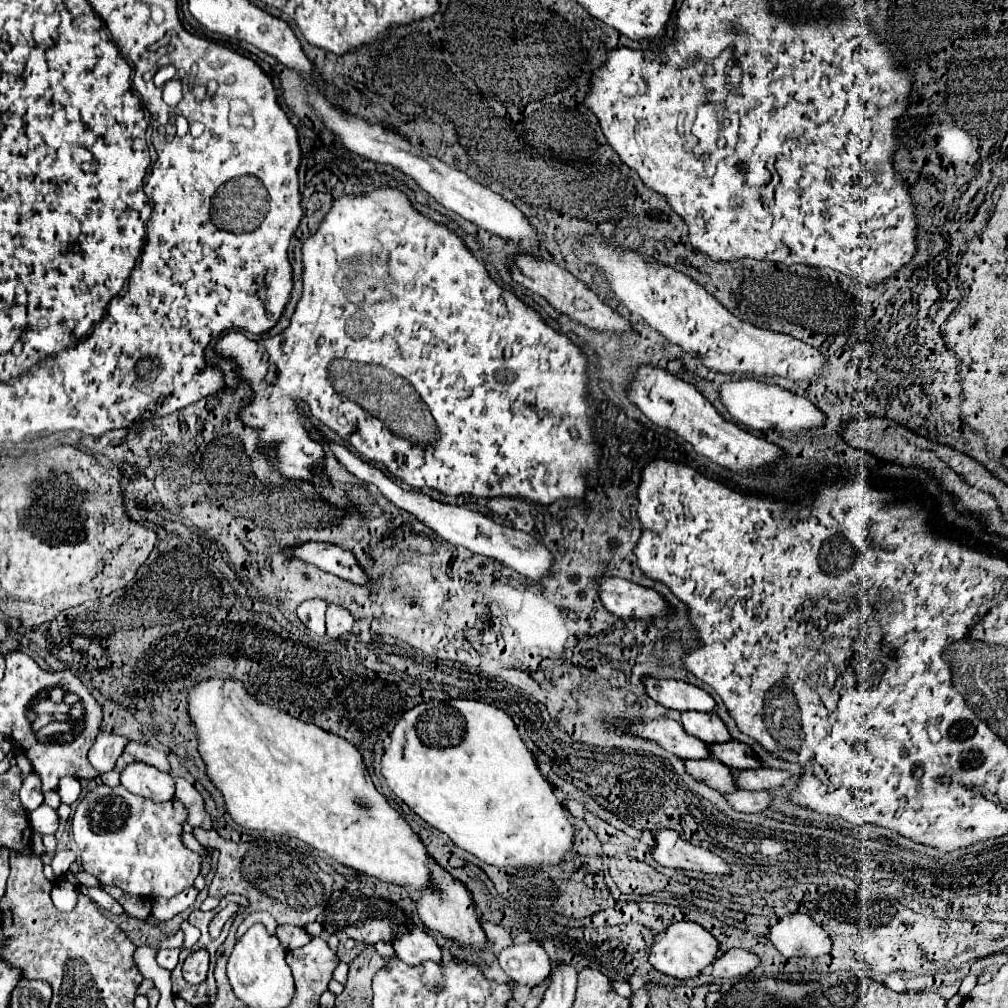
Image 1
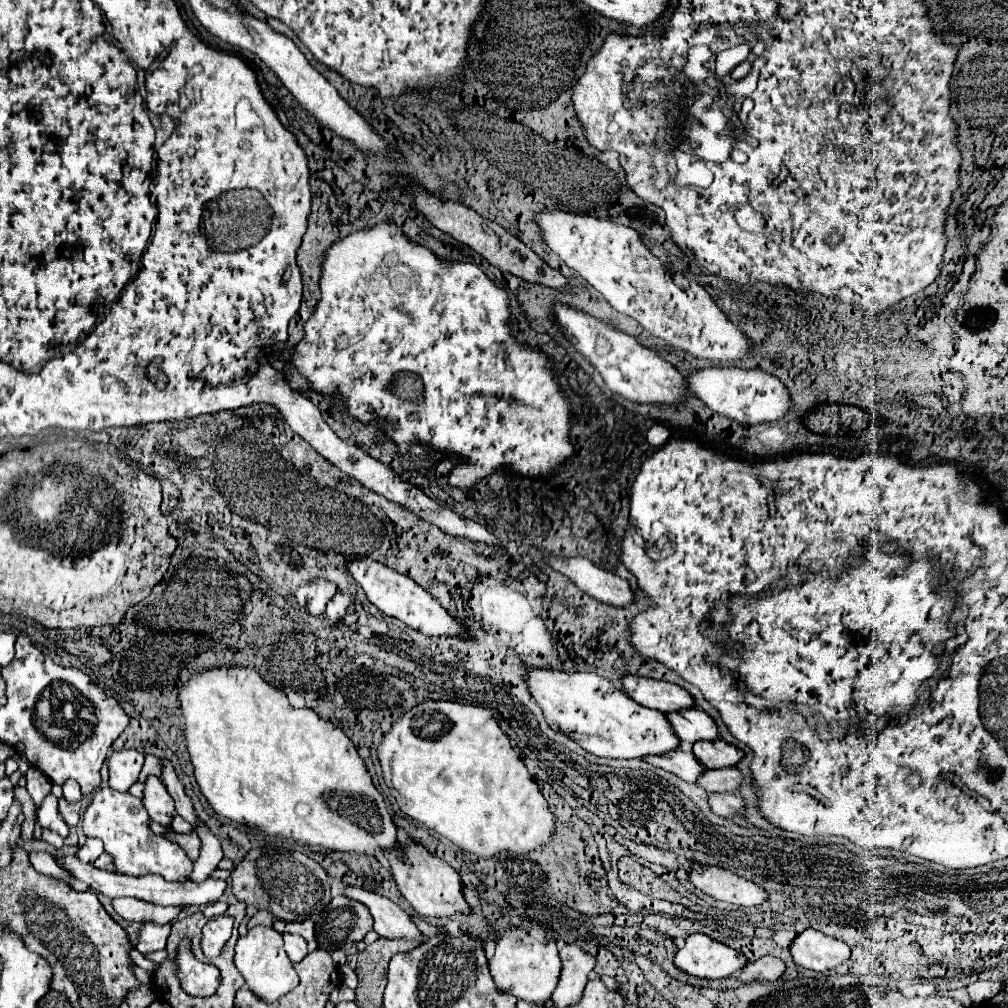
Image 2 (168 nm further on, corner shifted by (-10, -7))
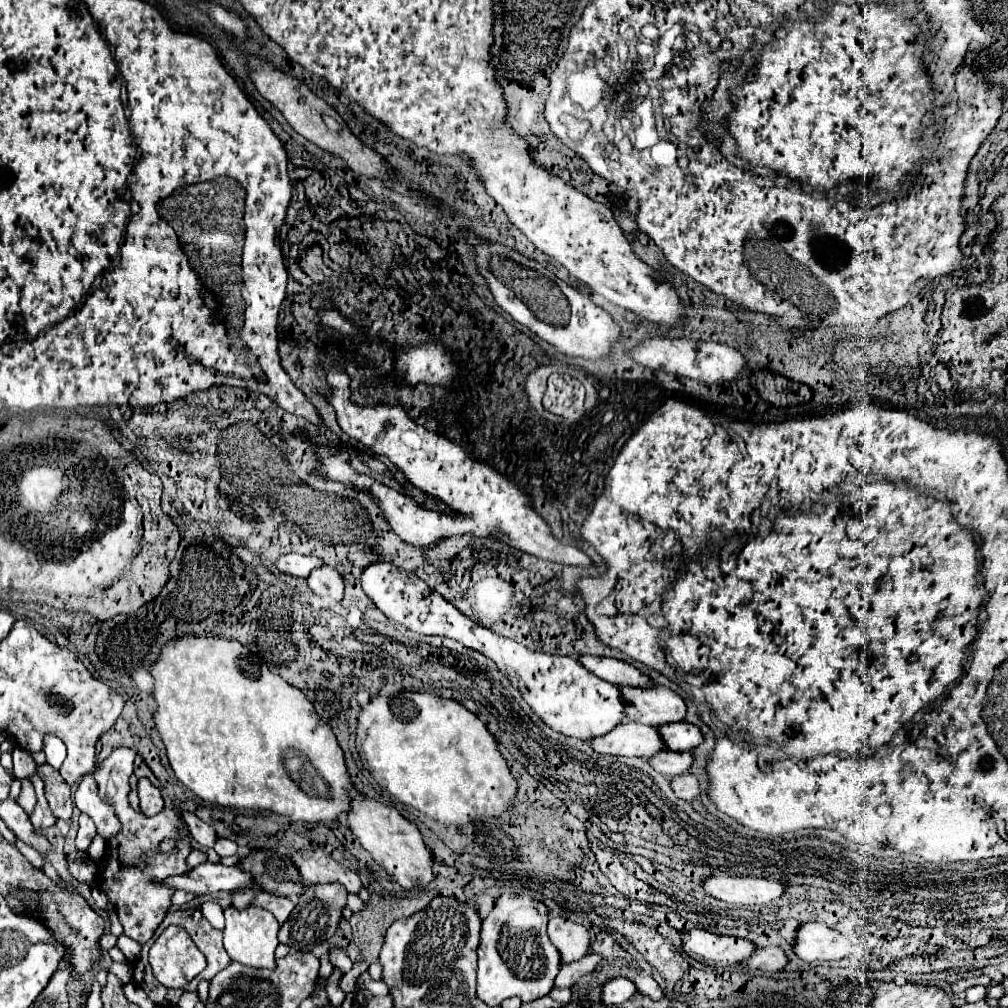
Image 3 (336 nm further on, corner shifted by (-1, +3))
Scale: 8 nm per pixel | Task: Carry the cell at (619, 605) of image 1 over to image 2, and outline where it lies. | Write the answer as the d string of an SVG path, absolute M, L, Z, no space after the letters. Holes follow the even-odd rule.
M549 558L549 564L553 570L571 578L579 590L603 604L625 608L635 602L635 594L629 588L627 580L595 566L587 558Z

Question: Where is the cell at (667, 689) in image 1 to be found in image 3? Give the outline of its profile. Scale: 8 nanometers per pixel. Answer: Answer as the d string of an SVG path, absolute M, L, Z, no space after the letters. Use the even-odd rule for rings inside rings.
M578 656L578 662L590 670L594 676L612 682L612 684L628 684L628 686L652 686L652 680L636 670L632 664L614 660L614 658L598 658L598 656Z

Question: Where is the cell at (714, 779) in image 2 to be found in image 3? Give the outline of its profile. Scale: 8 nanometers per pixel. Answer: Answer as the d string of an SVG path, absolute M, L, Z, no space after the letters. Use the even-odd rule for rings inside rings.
M662 750L662 754L654 754L654 758L646 760L656 772L660 772L666 778L678 776L688 772L692 764L692 754L690 752L672 752L672 750Z

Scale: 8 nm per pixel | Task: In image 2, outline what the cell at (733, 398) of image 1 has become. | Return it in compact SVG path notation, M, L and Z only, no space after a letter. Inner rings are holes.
M707 368L693 372L687 378L689 390L699 396L713 412L727 416L739 424L769 424L781 420L791 408L793 400L787 388L779 382L779 378L755 368L755 370L741 370L741 368Z

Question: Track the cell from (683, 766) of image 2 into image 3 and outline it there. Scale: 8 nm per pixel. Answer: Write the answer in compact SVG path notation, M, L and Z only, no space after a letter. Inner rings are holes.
M622 722L622 726L616 726L614 730L610 730L610 734L604 734L602 738L592 738L590 746L598 754L638 758L650 758L664 748L656 728L642 726L638 722Z

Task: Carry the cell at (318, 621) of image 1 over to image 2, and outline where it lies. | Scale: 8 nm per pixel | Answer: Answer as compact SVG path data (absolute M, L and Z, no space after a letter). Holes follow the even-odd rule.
M315 580L307 586L301 586L295 592L295 598L309 616L321 620L321 616L325 614L325 606L331 600L331 596L335 596L335 592L337 592L337 586L331 584L329 580Z

